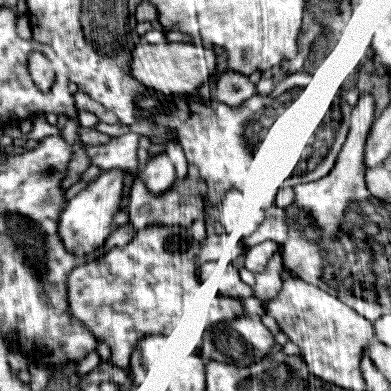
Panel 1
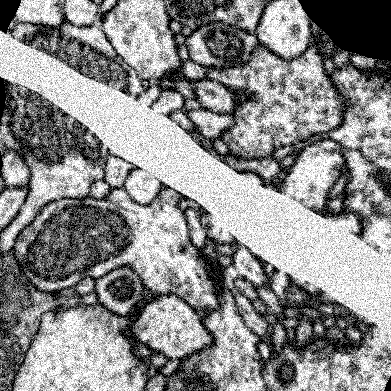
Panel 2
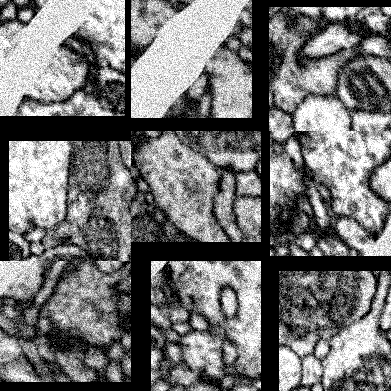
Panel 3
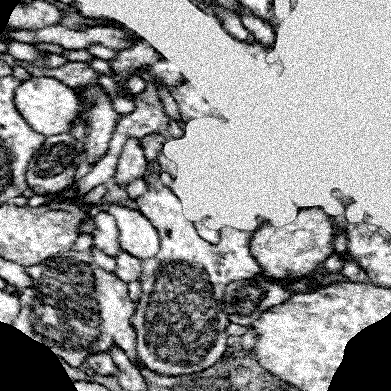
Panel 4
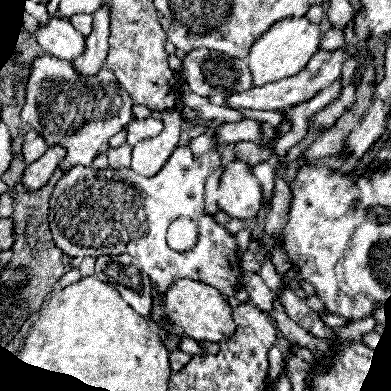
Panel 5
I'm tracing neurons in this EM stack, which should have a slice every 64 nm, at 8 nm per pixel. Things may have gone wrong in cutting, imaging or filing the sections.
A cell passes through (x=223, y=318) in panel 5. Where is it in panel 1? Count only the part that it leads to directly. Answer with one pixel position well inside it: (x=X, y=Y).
(x=167, y=67)

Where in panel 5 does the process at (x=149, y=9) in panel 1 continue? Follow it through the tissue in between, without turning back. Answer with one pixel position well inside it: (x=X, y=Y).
(x=177, y=358)

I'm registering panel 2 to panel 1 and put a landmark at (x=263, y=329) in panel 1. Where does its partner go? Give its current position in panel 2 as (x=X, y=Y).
(x=188, y=47)

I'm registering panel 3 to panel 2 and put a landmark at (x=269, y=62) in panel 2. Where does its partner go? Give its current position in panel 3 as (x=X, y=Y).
(x=322, y=88)

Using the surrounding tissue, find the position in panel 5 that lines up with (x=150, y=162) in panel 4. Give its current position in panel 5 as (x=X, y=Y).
(x=223, y=154)

